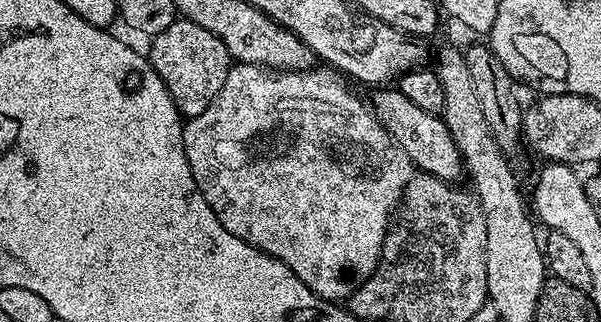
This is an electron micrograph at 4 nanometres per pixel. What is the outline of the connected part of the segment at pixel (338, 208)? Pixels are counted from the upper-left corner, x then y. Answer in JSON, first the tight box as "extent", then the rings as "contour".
{"extent":[181,63,415,301],"contour":[[[237,63],[236,65],[230,66],[229,72],[227,73],[227,81],[223,81],[223,89],[219,89],[219,93],[215,93],[215,101],[211,101],[211,105],[207,105],[207,109],[203,109],[201,115],[197,115],[194,119],[188,120],[188,122],[182,126],[181,136],[183,137],[183,149],[187,153],[187,165],[191,165],[191,173],[195,177],[199,189],[203,193],[207,205],[211,205],[211,209],[219,217],[223,229],[227,229],[227,233],[231,233],[235,237],[247,241],[252,247],[258,247],[263,253],[267,253],[271,257],[283,261],[283,265],[287,265],[291,269],[291,273],[295,273],[295,277],[299,277],[299,281],[303,281],[303,285],[307,285],[307,289],[311,289],[311,293],[315,293],[320,299],[345,301],[357,290],[360,284],[366,283],[366,281],[369,280],[370,276],[373,275],[373,270],[379,266],[385,235],[389,231],[391,220],[394,218],[395,212],[398,210],[399,204],[405,194],[405,187],[415,174],[415,168],[413,163],[407,157],[407,153],[403,153],[403,149],[399,149],[397,142],[383,129],[383,125],[377,120],[376,115],[373,114],[370,104],[366,102],[366,100],[364,103],[363,100],[357,99],[356,93],[348,87],[350,84],[346,82],[336,70],[317,70],[318,69],[310,69],[307,71],[270,71],[263,67],[256,67],[250,63]]]}

